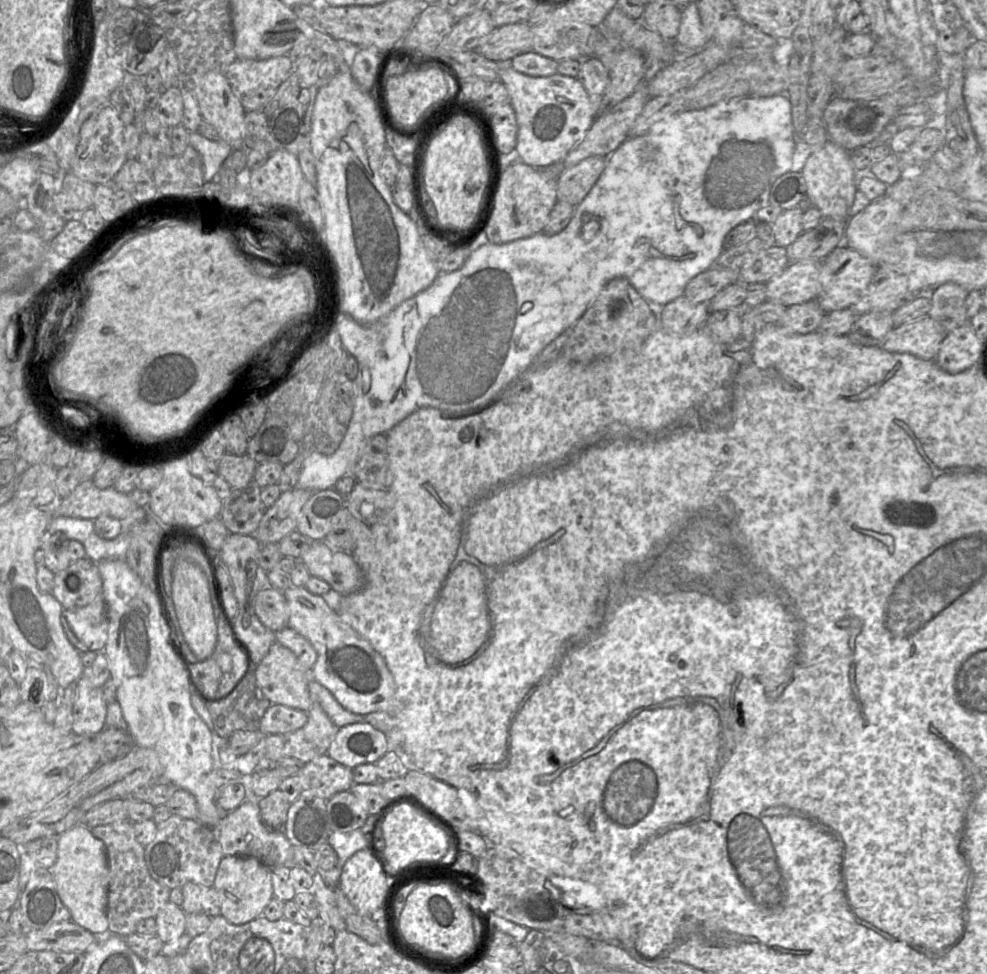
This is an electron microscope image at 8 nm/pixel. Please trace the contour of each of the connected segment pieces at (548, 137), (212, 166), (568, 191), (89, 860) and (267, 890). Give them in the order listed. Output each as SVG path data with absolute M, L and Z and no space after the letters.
M499 65L499 80L509 93L517 123L516 152L519 160L537 169L544 169L560 162L585 137L595 118L600 113L600 98L594 97L575 77L555 73L550 76L529 76L514 70L511 65Z
M197 131L189 132L188 145L194 147L201 155L204 182L219 182L218 173L234 149L222 139L209 140Z
M591 156L566 168L557 177L557 200L577 206L594 186L605 166L604 157Z
M76 824L58 838L57 860L49 869L57 886L57 892L63 904L71 913L71 920L98 937L109 933L107 919L109 867L105 844L97 839L91 828Z
M224 855L213 887L220 896L220 915L232 924L245 924L262 916L265 907L273 898L271 868L253 857Z

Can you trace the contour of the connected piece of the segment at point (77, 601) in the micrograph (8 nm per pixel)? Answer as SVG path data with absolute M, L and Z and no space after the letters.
M87 556L72 562L65 570L55 574L51 593L64 609L80 608L91 604L102 595L102 578L97 563Z

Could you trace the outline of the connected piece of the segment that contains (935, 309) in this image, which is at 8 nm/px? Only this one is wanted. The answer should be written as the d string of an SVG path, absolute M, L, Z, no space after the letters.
M946 282L934 290L931 296L931 309L927 315L933 318L948 333L968 323L965 313L965 300L968 291L954 282Z

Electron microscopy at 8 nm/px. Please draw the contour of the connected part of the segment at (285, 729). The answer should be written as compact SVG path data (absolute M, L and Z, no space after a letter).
M271 704L263 715L259 731L264 735L289 733L303 727L308 713L282 704Z

